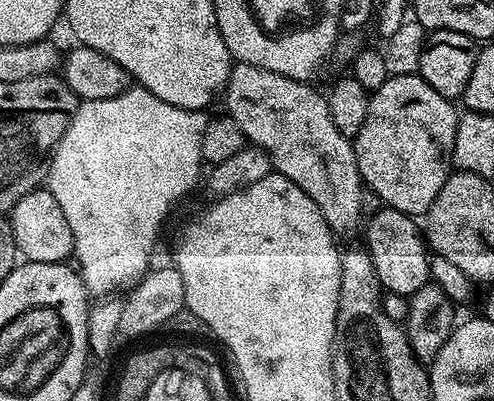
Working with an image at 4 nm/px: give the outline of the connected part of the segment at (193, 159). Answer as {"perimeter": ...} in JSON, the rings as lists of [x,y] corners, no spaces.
{"perimeter":[[[129,87],[122,95],[114,95],[114,99],[94,99],[93,101],[81,101],[76,109],[76,114],[72,116],[68,130],[62,135],[62,139],[56,144],[56,150],[52,153],[52,159],[48,167],[46,178],[46,188],[58,199],[58,207],[62,207],[62,215],[66,215],[66,223],[70,223],[70,231],[74,235],[75,264],[78,272],[84,279],[84,285],[88,288],[89,294],[104,293],[100,295],[112,295],[119,285],[136,283],[148,273],[150,264],[148,260],[152,257],[152,248],[156,245],[156,236],[160,233],[160,228],[164,225],[164,220],[168,217],[168,212],[172,209],[175,201],[180,201],[196,185],[196,180],[201,180],[202,169],[200,165],[204,161],[202,155],[202,134],[206,132],[206,127],[210,120],[207,112],[199,109],[183,109],[174,107],[174,103],[162,103],[158,95],[139,87]]]}

